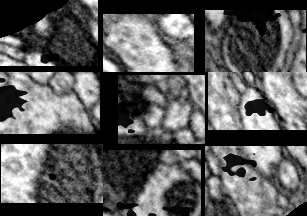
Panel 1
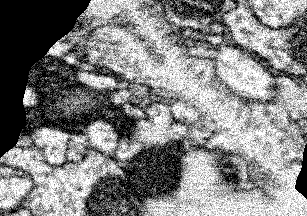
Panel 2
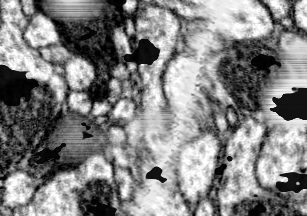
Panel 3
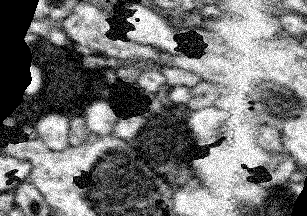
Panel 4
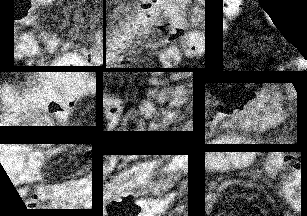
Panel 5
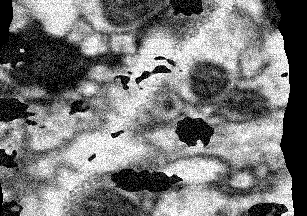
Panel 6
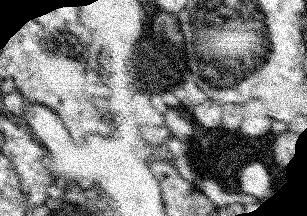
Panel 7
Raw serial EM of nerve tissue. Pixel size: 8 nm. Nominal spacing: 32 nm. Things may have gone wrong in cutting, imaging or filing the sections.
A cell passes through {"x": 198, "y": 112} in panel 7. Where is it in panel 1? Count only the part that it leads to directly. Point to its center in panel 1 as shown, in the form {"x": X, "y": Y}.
{"x": 88, "y": 89}

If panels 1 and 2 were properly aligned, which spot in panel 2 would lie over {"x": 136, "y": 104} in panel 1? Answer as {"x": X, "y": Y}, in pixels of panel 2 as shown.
{"x": 127, "y": 125}

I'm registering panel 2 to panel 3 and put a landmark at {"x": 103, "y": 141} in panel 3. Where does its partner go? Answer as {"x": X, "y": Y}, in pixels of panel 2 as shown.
{"x": 177, "y": 144}

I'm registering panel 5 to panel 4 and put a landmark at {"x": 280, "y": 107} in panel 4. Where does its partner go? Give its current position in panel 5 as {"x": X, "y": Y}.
{"x": 59, "y": 163}

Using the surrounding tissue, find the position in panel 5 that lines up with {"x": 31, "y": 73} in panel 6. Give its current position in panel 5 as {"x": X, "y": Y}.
{"x": 275, "y": 45}

